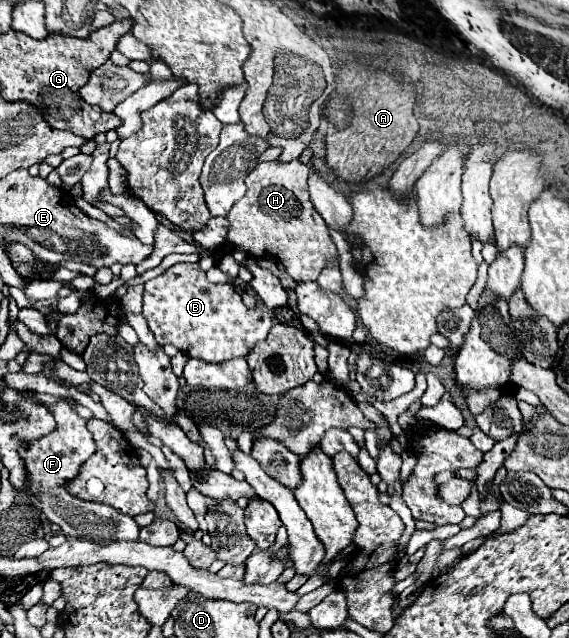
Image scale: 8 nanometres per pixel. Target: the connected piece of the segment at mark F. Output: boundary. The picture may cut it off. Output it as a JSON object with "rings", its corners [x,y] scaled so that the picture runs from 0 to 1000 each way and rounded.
{"rings":[[[100,627],[97,633],[83,636],[86,646],[93,649],[100,671],[72,690],[58,690],[51,699],[37,696],[37,721],[44,727],[47,740],[47,781],[58,796],[79,806],[79,812],[93,821],[100,821],[114,840],[125,843],[146,843],[146,846],[163,846],[170,853],[195,853],[213,843],[220,846],[241,846],[244,843],[244,824],[237,815],[223,806],[206,803],[199,793],[178,790],[178,787],[160,787],[160,784],[142,784],[114,768],[114,759],[142,740],[142,727],[167,708],[167,693],[160,677],[153,674],[153,658],[146,658],[128,633],[121,627]]]}

